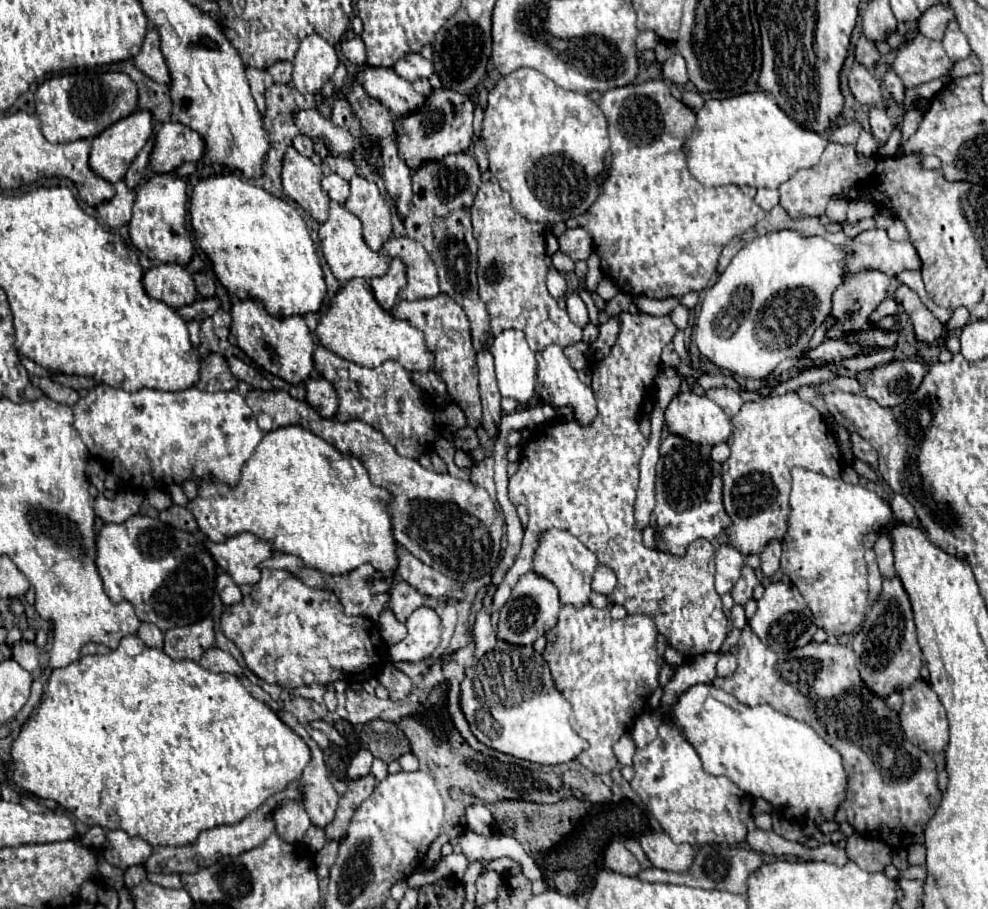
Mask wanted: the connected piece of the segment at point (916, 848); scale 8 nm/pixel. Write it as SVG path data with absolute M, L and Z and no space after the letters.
M913 844L907 848L907 862L909 864L925 864L925 846Z

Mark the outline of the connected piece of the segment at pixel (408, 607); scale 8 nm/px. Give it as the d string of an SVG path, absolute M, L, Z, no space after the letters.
M399 580L393 588L391 588L391 600L389 600L389 606L391 610L397 614L397 618L401 622L407 620L407 616L417 610L419 606L423 606L427 600L425 594L419 594L411 584Z

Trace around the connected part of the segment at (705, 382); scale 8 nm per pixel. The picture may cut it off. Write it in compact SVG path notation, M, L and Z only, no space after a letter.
M705 374L705 376L697 378L697 384L699 384L703 390L711 390L711 388L727 386L727 378L725 378L723 374L719 374L719 376L709 376L709 374Z

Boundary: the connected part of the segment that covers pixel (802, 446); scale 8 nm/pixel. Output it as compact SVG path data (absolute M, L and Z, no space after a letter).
M797 392L745 402L733 422L735 434L727 440L731 456L723 462L723 504L733 522L731 532L727 532L729 544L749 556L761 554L769 540L785 536L791 468L803 466L829 478L839 478L843 458L823 416L803 402Z

